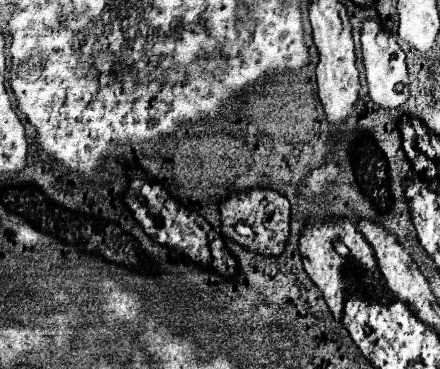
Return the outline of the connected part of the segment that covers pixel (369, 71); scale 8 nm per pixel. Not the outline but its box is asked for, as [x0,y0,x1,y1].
[361,20,409,110]

